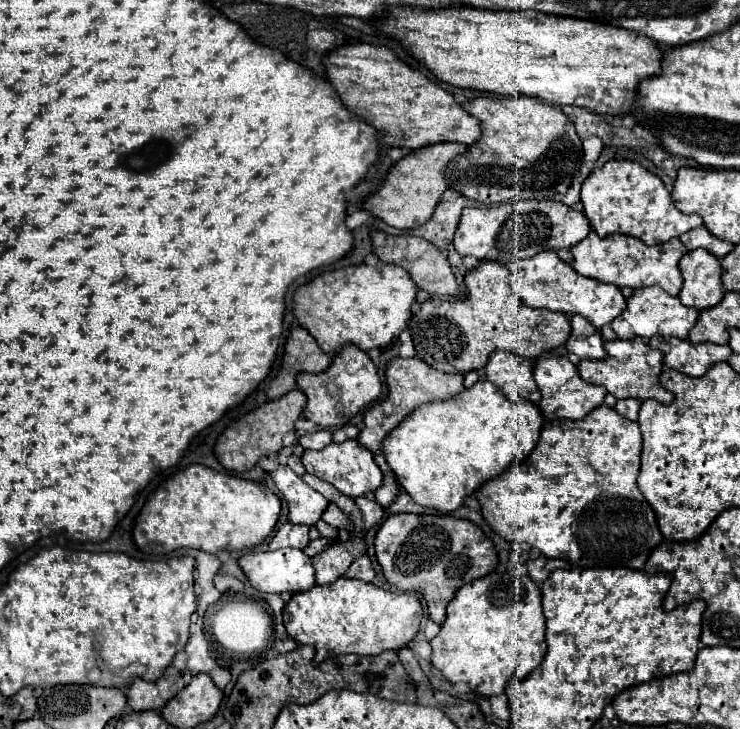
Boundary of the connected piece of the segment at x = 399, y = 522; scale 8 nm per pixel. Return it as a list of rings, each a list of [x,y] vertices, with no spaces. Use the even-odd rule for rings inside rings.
[[[392,514],[382,522],[374,546],[386,580],[402,592],[422,594],[436,624],[444,622],[446,606],[460,586],[486,576],[498,564],[492,540],[482,532],[480,548],[480,528],[450,514]]]

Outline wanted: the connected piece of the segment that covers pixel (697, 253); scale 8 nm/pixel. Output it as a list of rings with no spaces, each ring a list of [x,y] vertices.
[[[690,250],[682,256],[680,272],[684,278],[684,286],[680,290],[680,302],[686,306],[694,306],[698,310],[712,308],[720,304],[724,296],[722,280],[720,280],[720,262],[706,250]]]

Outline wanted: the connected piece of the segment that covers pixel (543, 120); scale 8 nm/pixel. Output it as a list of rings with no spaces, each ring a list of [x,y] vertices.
[[[530,96],[510,98],[474,98],[462,104],[466,112],[480,120],[482,136],[470,144],[464,160],[456,156],[446,166],[450,188],[470,200],[498,204],[510,200],[558,200],[570,188],[570,182],[582,166],[582,142],[574,124],[558,110]]]

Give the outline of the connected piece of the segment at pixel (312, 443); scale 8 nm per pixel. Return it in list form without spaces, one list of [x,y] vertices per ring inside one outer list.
[[[318,430],[318,432],[312,432],[312,434],[304,434],[304,436],[300,436],[298,442],[306,450],[322,450],[328,444],[332,444],[332,432],[330,430]]]

